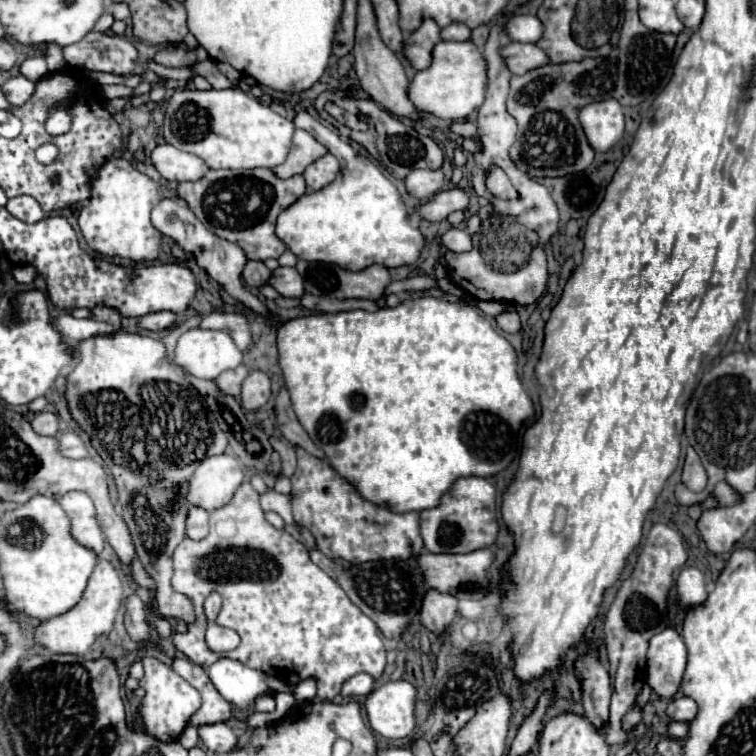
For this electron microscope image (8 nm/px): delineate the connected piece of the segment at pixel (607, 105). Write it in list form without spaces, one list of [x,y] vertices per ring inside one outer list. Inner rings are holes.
[[[615,99],[585,105],[579,111],[579,121],[587,135],[587,141],[597,151],[609,151],[625,131],[623,107]]]

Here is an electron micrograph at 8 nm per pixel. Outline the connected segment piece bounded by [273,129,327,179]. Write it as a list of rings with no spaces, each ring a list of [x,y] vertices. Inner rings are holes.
[[[295,129],[287,161],[283,165],[273,167],[273,173],[279,179],[289,179],[291,175],[303,173],[307,165],[311,165],[313,161],[317,161],[317,157],[321,157],[325,153],[327,153],[327,149],[319,141],[315,141],[307,131]]]

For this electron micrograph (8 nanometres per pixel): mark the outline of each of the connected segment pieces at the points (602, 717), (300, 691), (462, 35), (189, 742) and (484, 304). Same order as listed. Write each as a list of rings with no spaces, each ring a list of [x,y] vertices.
[[[589,653],[575,663],[575,675],[583,683],[583,709],[597,729],[603,729],[609,719],[611,681],[607,669],[599,663],[597,653]]]
[[[305,679],[301,681],[295,689],[293,689],[293,695],[295,695],[295,701],[297,703],[303,703],[303,701],[313,701],[315,699],[315,681],[313,679]]]
[[[451,23],[441,29],[441,39],[443,41],[469,41],[471,29],[461,23]]]
[[[187,725],[187,727],[185,727],[185,731],[181,733],[181,737],[177,739],[177,743],[179,743],[179,745],[183,745],[187,751],[189,751],[189,749],[193,749],[193,747],[199,743],[197,729],[195,729],[193,725]]]
[[[481,301],[479,303],[479,309],[487,315],[499,315],[503,309],[505,309],[505,303],[499,303],[499,301]]]

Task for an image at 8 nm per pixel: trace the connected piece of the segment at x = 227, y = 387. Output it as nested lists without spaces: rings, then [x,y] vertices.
[[[239,365],[237,369],[231,369],[231,371],[225,371],[221,373],[215,383],[219,387],[221,393],[225,395],[231,395],[231,397],[239,397],[239,391],[241,391],[241,381],[247,377],[249,369],[245,365]]]

